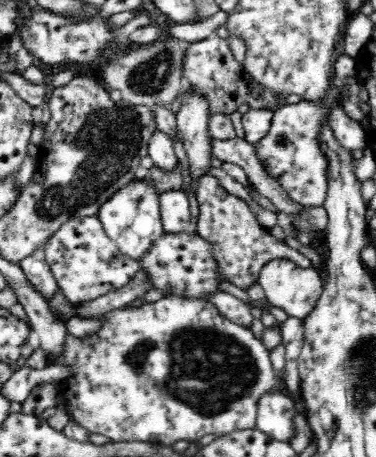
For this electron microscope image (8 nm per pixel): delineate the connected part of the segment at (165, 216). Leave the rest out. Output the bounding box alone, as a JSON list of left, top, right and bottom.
[160,190,192,233]

